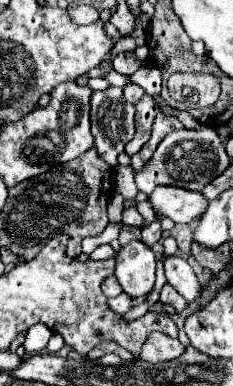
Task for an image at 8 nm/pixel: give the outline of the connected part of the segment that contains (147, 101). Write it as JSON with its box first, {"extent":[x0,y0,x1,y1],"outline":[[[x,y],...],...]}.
{"extent":[125,95,157,157],"outline":[[[143,95],[137,101],[135,109],[137,109],[137,123],[135,123],[137,131],[135,131],[135,137],[131,139],[131,143],[125,147],[125,153],[129,157],[135,155],[149,141],[149,137],[151,137],[151,125],[153,125],[153,119],[157,115],[157,105],[155,105],[151,95]]]}

